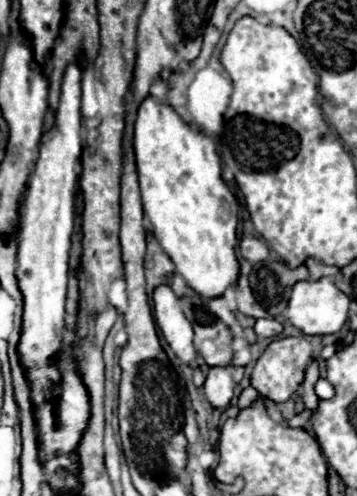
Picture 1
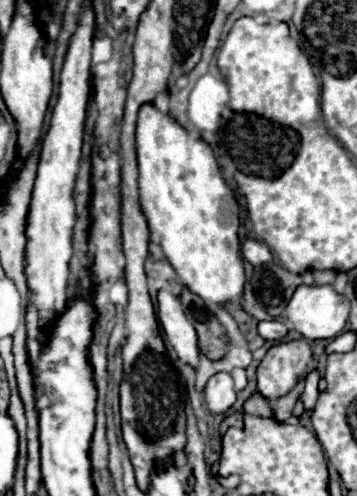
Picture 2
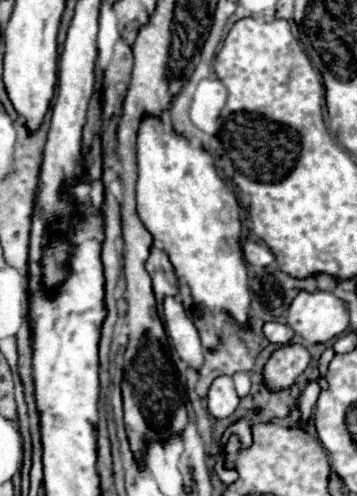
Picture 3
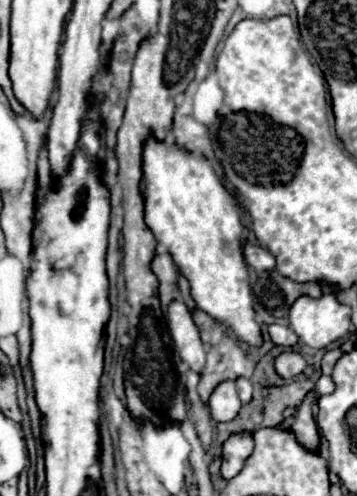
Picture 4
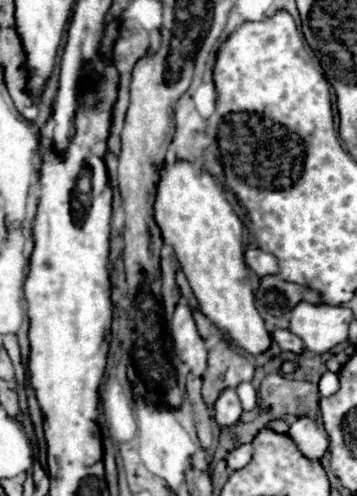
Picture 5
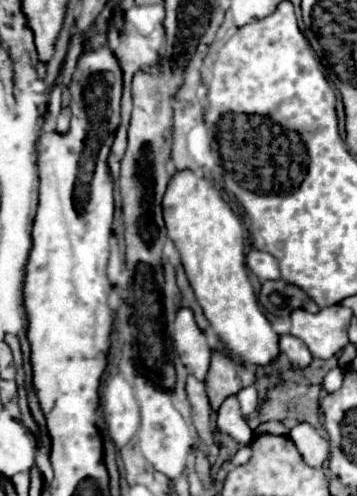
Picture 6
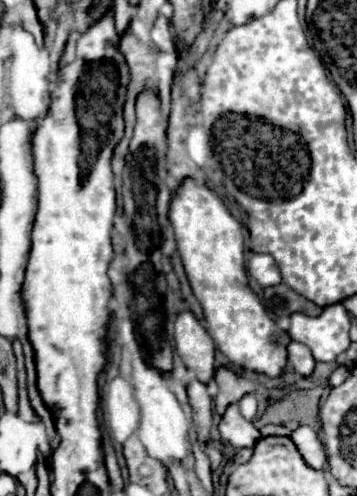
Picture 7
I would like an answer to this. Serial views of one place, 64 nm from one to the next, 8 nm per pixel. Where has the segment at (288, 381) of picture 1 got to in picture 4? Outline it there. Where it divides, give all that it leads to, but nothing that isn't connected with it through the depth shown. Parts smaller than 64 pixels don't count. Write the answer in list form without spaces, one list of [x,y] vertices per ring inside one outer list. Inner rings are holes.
[[[282,352],[274,360],[274,370],[284,380],[290,380],[296,374],[302,374],[304,368],[306,368],[306,358],[300,352]]]

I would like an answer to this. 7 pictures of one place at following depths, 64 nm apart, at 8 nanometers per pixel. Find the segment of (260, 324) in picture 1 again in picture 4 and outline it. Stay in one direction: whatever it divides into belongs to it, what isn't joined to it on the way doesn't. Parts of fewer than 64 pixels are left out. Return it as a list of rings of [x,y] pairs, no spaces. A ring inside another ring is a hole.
[[[270,324],[268,326],[268,334],[270,334],[270,338],[272,338],[274,344],[292,346],[292,344],[298,342],[298,336],[288,326],[282,326],[282,324]]]

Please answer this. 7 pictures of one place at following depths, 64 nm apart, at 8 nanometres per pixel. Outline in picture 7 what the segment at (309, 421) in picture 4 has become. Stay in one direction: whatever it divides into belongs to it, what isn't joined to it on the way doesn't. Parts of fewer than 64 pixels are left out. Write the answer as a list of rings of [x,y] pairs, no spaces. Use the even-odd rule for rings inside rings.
[[[298,426],[292,432],[290,438],[292,438],[292,442],[296,444],[296,448],[302,454],[304,462],[310,468],[316,468],[316,470],[324,468],[324,464],[326,464],[326,452],[324,452],[322,440],[318,438],[318,432],[314,432],[310,426]]]

